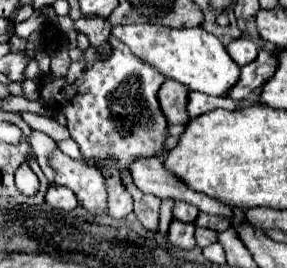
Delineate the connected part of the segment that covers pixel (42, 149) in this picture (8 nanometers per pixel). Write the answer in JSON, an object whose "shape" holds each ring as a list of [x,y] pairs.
{"shape":[[[32,130],[32,134],[30,134],[30,146],[32,146],[32,150],[36,152],[38,164],[40,164],[40,168],[46,172],[46,178],[52,182],[52,180],[54,180],[54,170],[48,166],[48,160],[46,160],[46,158],[48,158],[50,152],[56,150],[56,142],[54,142],[50,136]]]}

